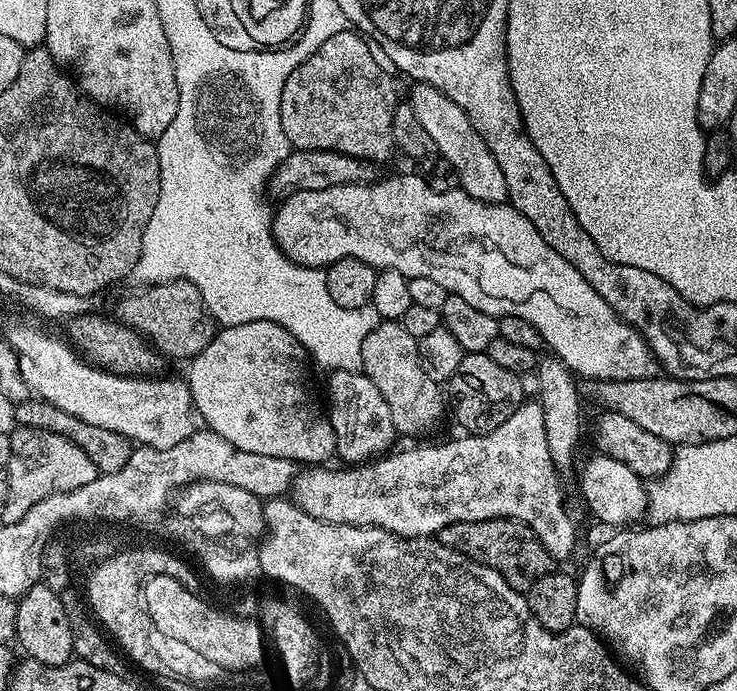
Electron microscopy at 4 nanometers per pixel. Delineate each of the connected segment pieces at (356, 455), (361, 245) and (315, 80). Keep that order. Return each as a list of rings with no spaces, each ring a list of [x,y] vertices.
[[[363,371],[332,372],[329,377],[326,415],[336,435],[336,456],[344,459],[341,460],[344,462],[366,462],[391,449],[392,439],[397,439],[398,433],[394,426],[394,418],[390,418],[390,406],[386,406],[386,398],[378,394],[378,386],[374,386],[374,382],[370,382],[370,378],[365,376]]]
[[[412,172],[406,173],[405,176],[387,176],[385,175],[374,184],[347,184],[346,186],[330,186],[330,190],[288,192],[285,195],[285,200],[281,202],[280,208],[278,204],[272,217],[272,233],[276,239],[276,245],[286,254],[286,258],[307,268],[327,269],[329,264],[338,262],[347,256],[353,256],[362,262],[371,264],[377,270],[389,268],[390,270],[398,270],[398,274],[409,278],[431,278],[433,282],[438,282],[438,286],[445,288],[451,295],[470,302],[470,306],[491,316],[526,318],[526,322],[530,322],[534,326],[534,330],[538,330],[538,334],[544,339],[544,348],[551,355],[566,362],[566,366],[573,374],[582,378],[585,376],[586,379],[592,380],[591,382],[638,380],[657,375],[658,361],[652,355],[648,341],[640,335],[640,331],[625,322],[606,302],[606,298],[602,298],[602,294],[598,294],[598,290],[594,290],[594,286],[590,286],[590,282],[586,282],[586,278],[582,278],[580,271],[574,266],[570,266],[570,262],[566,262],[566,258],[562,258],[562,254],[558,254],[558,250],[554,250],[554,246],[550,246],[546,242],[546,238],[542,238],[542,234],[538,234],[538,230],[534,230],[534,222],[530,222],[530,218],[526,218],[518,209],[507,202],[503,204],[478,202],[474,198],[470,198],[470,194],[466,194],[458,186],[452,186],[445,192],[439,192],[438,189],[431,188],[422,177],[415,176]]]
[[[345,30],[326,38],[282,86],[282,130],[289,145],[293,149],[334,150],[373,162],[390,159],[396,148],[394,110],[398,103],[391,75],[361,33]]]

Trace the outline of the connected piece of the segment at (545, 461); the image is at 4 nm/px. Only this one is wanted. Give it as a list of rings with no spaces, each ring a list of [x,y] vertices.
[[[539,402],[520,404],[498,430],[485,436],[460,434],[457,440],[448,440],[445,444],[395,452],[381,455],[367,466],[314,466],[301,471],[294,484],[295,503],[306,510],[306,514],[331,524],[382,528],[399,536],[435,537],[454,522],[478,522],[505,516],[507,520],[529,524],[553,561],[560,562],[575,550],[576,524],[564,509],[564,488],[556,473],[558,465],[552,461],[550,446],[546,444],[546,422]]]

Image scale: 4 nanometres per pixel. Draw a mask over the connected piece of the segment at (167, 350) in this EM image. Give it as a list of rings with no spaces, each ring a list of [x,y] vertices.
[[[161,280],[149,283],[145,288],[148,288],[145,292],[140,292],[137,296],[128,296],[117,306],[115,315],[119,322],[147,341],[161,357],[173,356],[176,360],[187,361],[197,356],[212,340],[214,324],[209,317],[208,309],[204,306],[204,299],[196,291],[196,287],[189,280]]]

